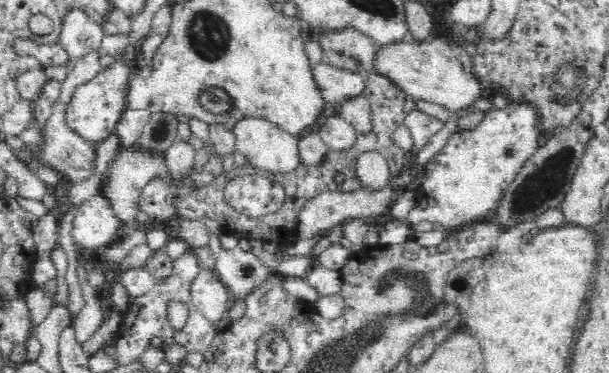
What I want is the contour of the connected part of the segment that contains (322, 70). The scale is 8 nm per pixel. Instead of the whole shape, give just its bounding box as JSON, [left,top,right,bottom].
[311,61,365,102]

